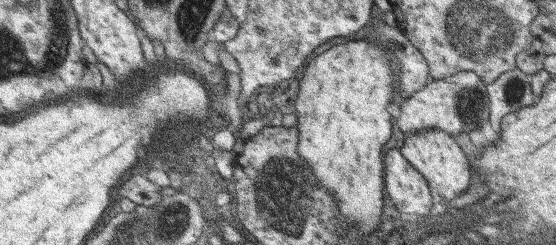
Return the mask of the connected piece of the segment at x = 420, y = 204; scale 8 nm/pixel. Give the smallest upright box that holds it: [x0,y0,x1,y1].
[385,144,432,216]

